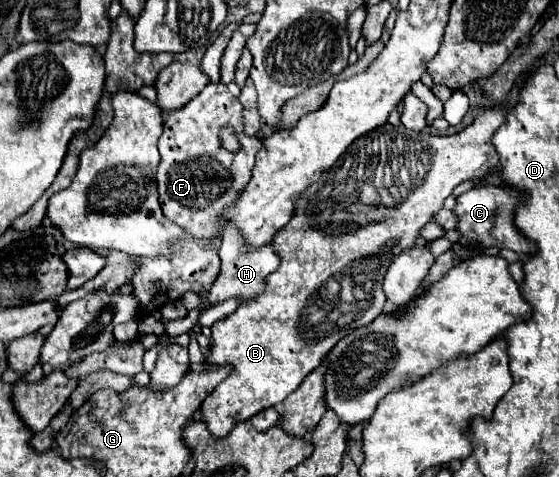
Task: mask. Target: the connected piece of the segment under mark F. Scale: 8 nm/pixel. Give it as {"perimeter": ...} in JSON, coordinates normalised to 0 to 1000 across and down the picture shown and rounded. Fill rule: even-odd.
{"perimeter":[[[370,176],[367,189],[324,231],[302,235],[284,289],[288,340],[281,352],[284,423],[299,461],[342,482],[352,495],[385,495],[392,486],[392,444],[420,419],[420,407],[442,386],[456,323],[470,306],[467,294],[435,281],[431,214],[413,201],[403,176]],[[399,264],[420,268],[431,302],[424,319],[410,319],[395,302]]]}

